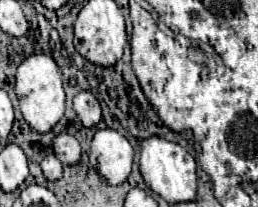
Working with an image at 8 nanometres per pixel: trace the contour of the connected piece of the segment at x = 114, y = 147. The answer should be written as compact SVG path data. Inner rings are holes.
M102 128L94 134L90 142L90 162L106 184L122 184L132 170L132 160L134 148L120 132Z

